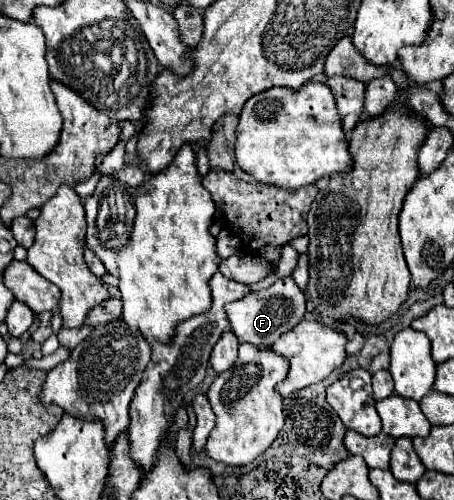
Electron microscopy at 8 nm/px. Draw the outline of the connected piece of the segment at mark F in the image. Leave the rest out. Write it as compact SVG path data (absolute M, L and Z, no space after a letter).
M283 277L277 279L269 289L251 291L243 299L227 303L225 313L239 343L251 343L257 349L269 349L283 333L287 333L301 321L301 317L305 315L305 295L297 287L293 277Z

